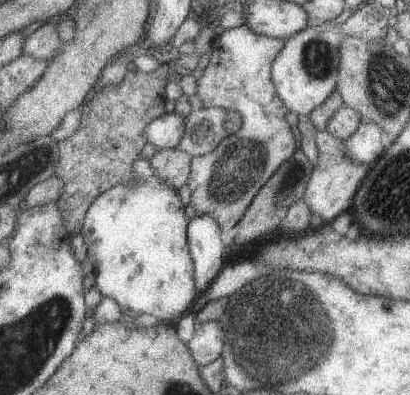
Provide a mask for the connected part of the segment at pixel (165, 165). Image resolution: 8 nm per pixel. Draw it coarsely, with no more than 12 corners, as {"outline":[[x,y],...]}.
{"outline":[[180,148],[156,151],[151,164],[178,190],[188,181],[191,155]]}

